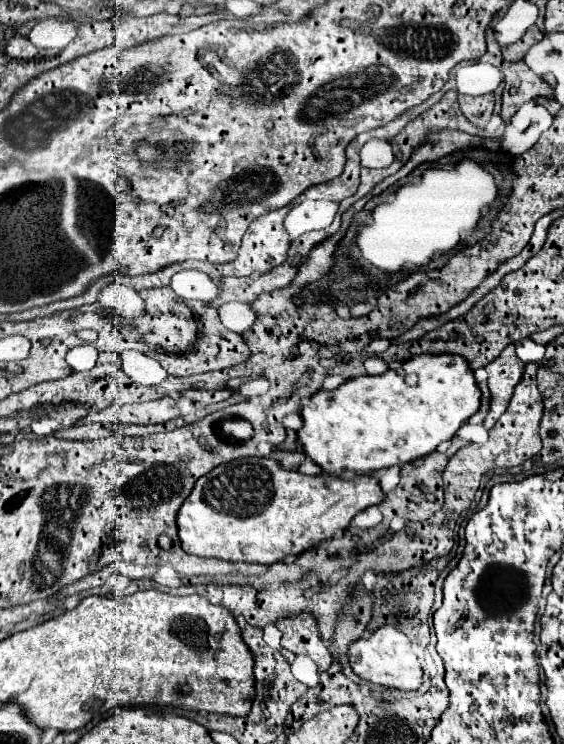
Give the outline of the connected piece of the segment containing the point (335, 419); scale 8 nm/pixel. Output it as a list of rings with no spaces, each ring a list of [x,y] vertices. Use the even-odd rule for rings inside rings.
[[[419,354],[403,364],[401,370],[387,370],[379,376],[359,376],[347,380],[337,390],[319,390],[311,396],[311,402],[301,408],[303,428],[299,430],[299,440],[305,448],[307,458],[323,468],[327,474],[341,474],[351,470],[355,474],[371,474],[379,468],[401,466],[413,462],[437,450],[439,444],[449,442],[455,432],[477,414],[481,404],[481,390],[467,366],[467,360],[459,354]],[[407,374],[419,376],[419,386],[411,388],[405,384]]]

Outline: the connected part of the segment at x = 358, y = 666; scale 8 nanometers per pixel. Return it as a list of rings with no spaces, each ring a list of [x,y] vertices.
[[[381,626],[369,638],[359,638],[351,642],[349,664],[359,678],[381,686],[391,686],[399,690],[417,690],[423,682],[423,668],[411,648],[409,638],[393,626]]]

